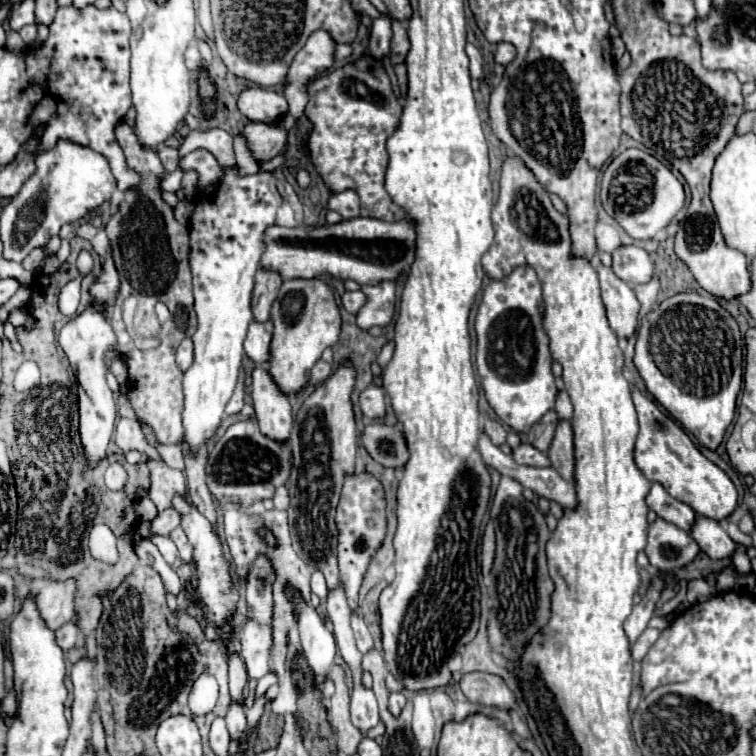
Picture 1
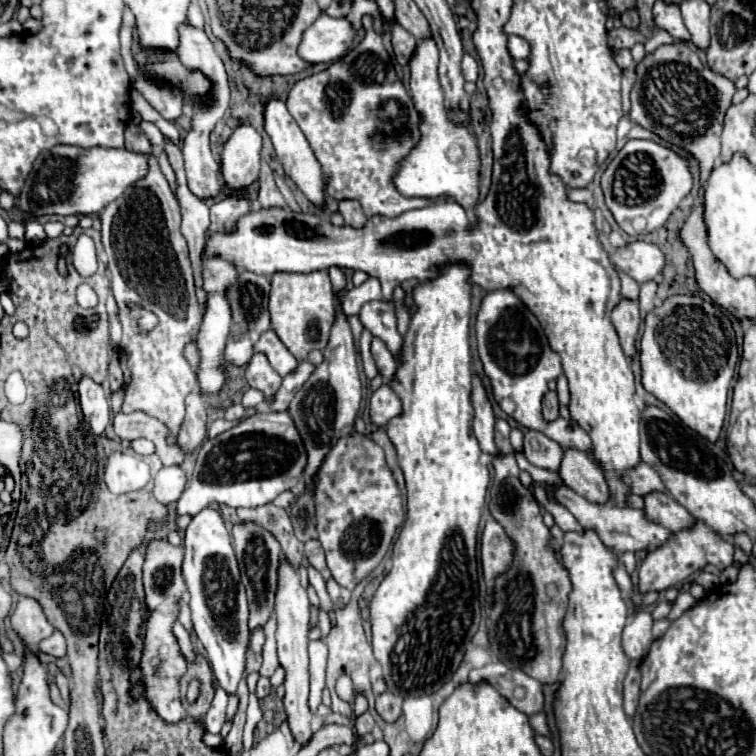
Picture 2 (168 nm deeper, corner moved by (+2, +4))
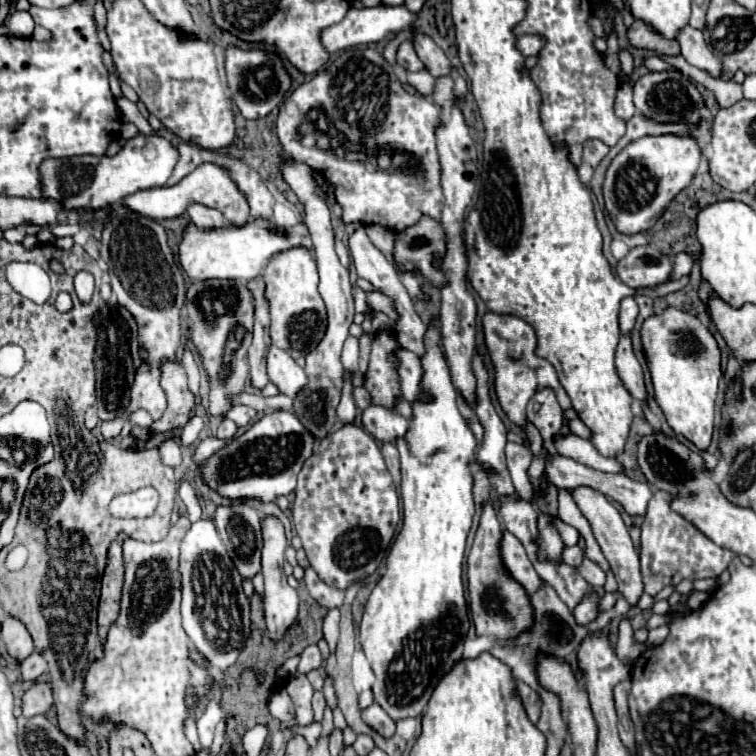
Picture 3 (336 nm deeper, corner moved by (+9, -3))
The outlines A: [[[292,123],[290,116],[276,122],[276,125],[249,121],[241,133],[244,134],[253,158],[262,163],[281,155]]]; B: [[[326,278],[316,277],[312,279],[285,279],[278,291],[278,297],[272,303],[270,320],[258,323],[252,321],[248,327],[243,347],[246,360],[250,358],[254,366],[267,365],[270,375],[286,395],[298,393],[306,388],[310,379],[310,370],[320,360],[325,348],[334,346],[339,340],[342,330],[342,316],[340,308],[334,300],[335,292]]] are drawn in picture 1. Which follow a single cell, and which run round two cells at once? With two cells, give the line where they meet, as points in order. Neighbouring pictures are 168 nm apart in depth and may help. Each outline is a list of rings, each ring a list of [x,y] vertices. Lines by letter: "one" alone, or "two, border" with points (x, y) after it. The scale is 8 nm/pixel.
A: one
B: two, border (270, 319), (272, 334), (270, 358), (267, 365)

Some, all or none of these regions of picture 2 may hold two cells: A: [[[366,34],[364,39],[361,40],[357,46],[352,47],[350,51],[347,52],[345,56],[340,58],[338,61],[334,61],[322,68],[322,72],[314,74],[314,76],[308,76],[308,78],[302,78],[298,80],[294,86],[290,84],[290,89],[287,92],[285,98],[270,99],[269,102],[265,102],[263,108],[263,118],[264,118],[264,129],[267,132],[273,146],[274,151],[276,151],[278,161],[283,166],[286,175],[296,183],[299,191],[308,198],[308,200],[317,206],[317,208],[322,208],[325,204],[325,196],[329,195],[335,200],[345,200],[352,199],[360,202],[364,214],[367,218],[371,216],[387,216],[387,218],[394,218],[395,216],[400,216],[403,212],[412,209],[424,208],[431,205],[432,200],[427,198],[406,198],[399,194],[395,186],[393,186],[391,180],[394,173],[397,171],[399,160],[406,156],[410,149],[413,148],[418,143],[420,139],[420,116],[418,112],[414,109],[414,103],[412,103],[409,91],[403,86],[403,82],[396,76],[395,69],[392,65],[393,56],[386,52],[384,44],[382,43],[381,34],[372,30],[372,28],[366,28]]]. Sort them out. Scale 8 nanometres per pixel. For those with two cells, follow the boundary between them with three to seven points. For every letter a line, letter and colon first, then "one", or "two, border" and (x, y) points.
A: two, border (284, 98), (287, 111), (297, 123), (321, 167), (325, 195)

